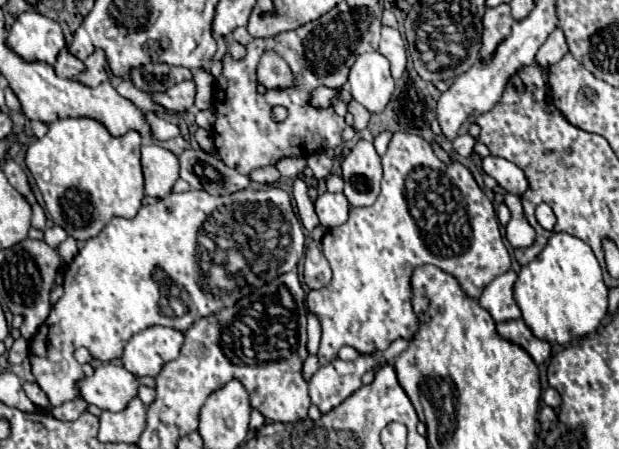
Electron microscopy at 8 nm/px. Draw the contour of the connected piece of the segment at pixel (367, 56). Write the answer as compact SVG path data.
M377 51L361 53L349 71L349 87L353 99L367 111L383 111L395 89L389 61Z

